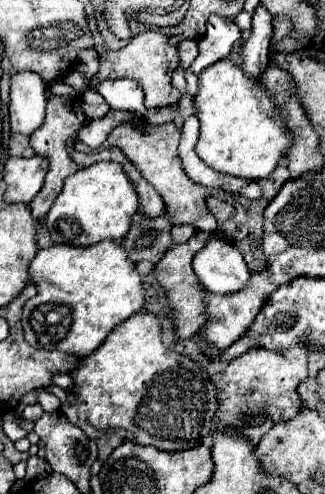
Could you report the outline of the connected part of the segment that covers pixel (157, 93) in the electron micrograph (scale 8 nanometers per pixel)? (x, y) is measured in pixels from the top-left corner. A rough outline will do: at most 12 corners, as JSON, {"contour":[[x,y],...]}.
{"contour":[[141,32],[99,52],[97,82],[131,78],[147,108],[173,106],[179,56],[161,32]]}

